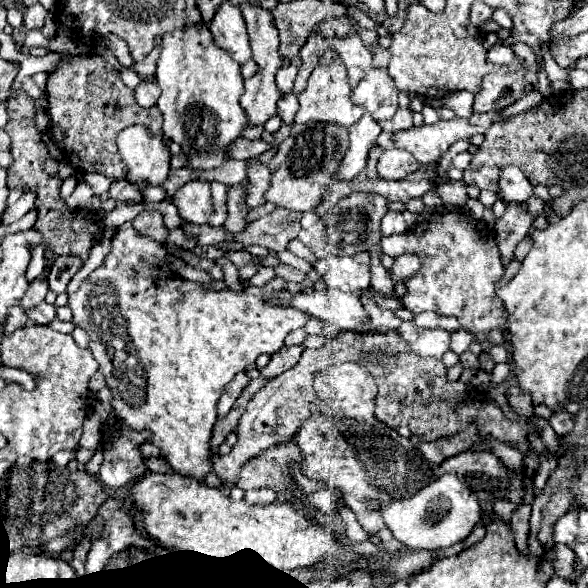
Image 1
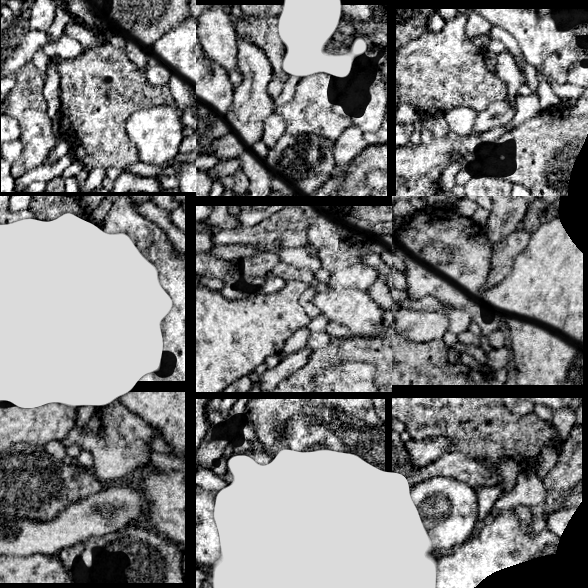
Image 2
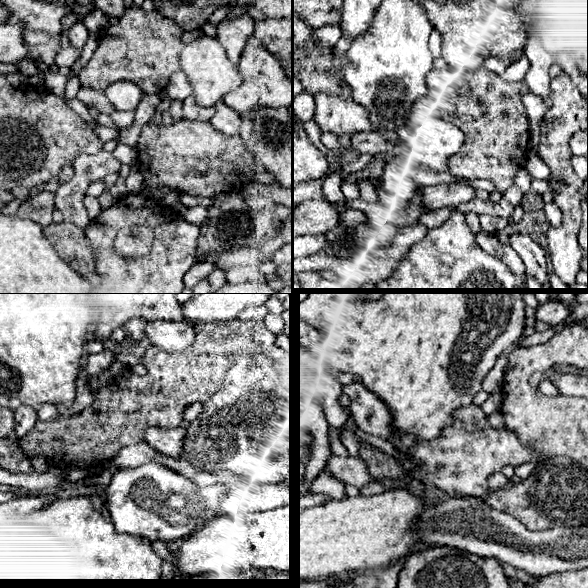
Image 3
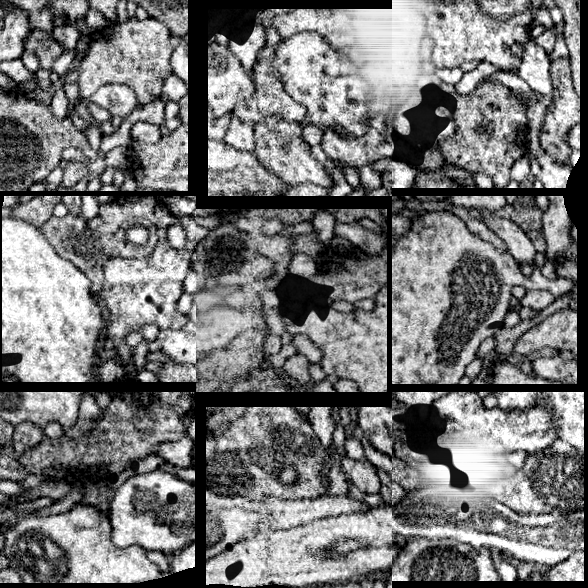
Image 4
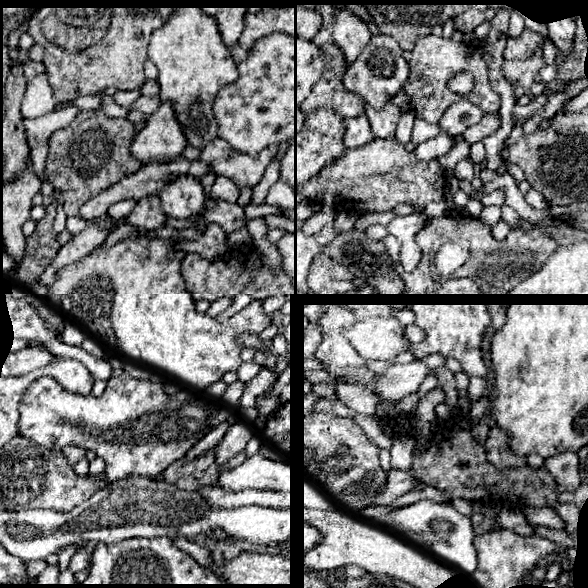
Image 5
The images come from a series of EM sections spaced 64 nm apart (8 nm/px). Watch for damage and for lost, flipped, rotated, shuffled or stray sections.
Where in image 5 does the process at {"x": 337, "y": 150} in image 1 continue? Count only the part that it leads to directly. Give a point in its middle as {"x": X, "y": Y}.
{"x": 322, "y": 141}

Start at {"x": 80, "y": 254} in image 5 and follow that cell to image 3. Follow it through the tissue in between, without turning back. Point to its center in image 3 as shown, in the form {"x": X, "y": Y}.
{"x": 529, "y": 252}

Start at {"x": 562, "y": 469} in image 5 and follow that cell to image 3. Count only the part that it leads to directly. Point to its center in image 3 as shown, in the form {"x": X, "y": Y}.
{"x": 24, "y": 419}

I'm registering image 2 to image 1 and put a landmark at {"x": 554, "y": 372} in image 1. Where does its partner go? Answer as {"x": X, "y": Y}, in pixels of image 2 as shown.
{"x": 558, "y": 351}

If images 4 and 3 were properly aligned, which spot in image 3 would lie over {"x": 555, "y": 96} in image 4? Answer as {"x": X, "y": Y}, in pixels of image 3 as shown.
{"x": 560, "y": 105}

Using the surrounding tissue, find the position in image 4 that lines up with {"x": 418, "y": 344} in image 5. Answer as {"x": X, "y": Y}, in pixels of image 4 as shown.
{"x": 175, "y": 316}

